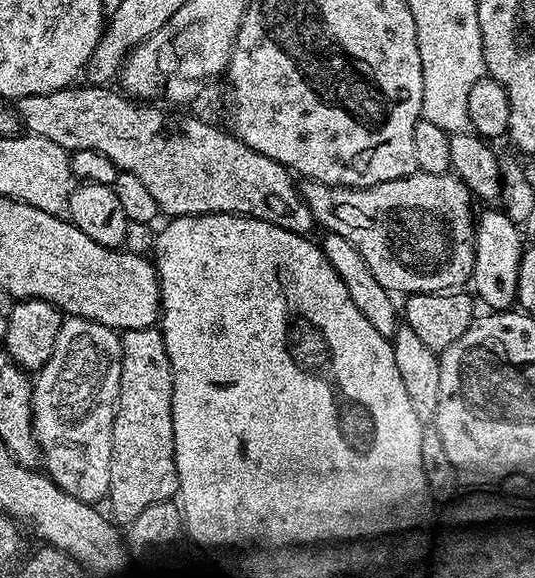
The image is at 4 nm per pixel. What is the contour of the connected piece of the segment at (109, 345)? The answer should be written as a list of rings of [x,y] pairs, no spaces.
[[[78,315],[62,318],[61,328],[55,337],[55,349],[51,349],[51,357],[36,372],[33,384],[33,436],[37,438],[37,448],[41,451],[44,470],[55,485],[59,485],[69,495],[84,503],[96,504],[97,498],[104,496],[109,490],[111,481],[111,429],[113,428],[113,411],[117,408],[117,394],[119,393],[119,377],[121,376],[121,337],[114,328],[103,325],[99,321],[84,319]]]

